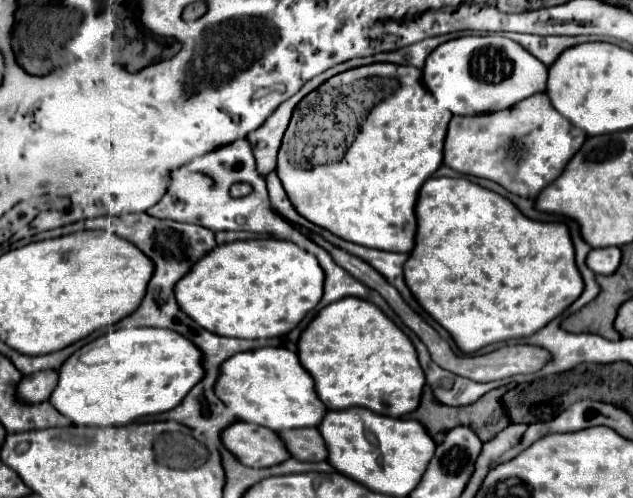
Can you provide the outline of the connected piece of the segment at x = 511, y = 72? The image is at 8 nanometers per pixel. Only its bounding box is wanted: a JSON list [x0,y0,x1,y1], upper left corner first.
[422,35,548,115]

